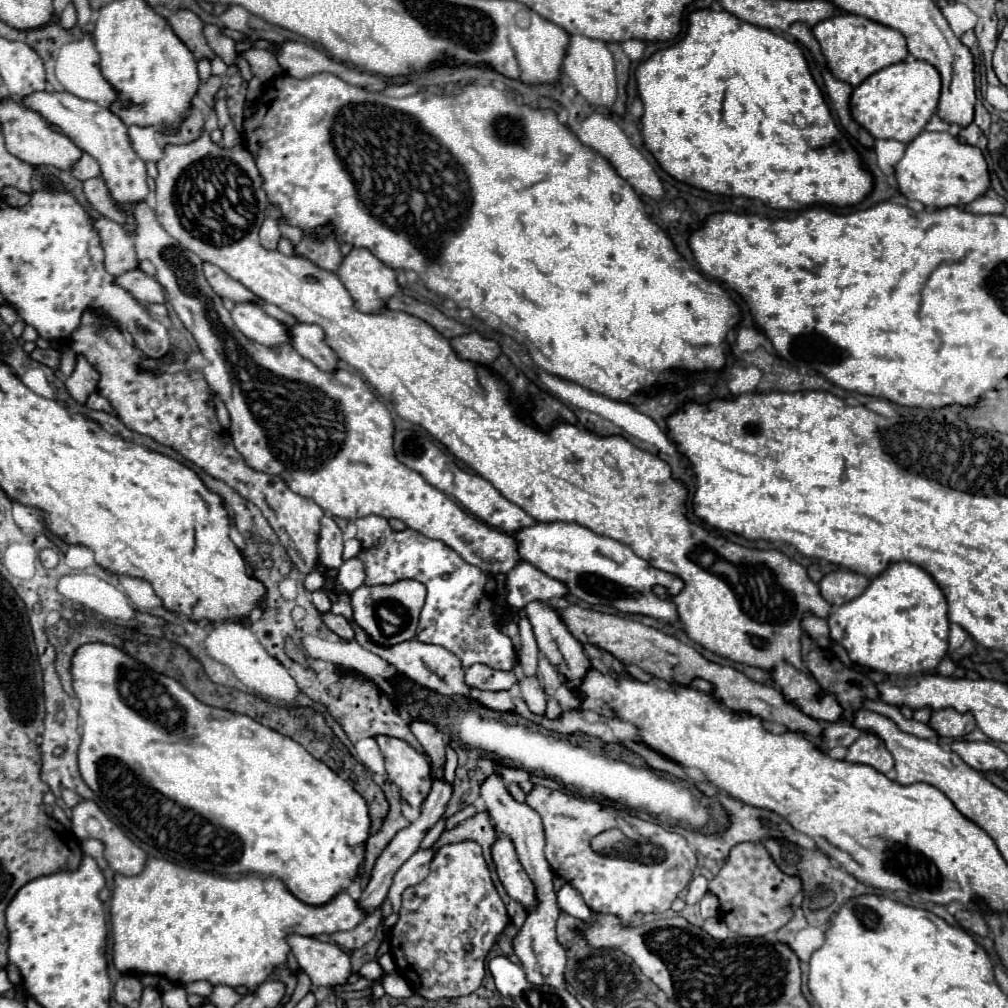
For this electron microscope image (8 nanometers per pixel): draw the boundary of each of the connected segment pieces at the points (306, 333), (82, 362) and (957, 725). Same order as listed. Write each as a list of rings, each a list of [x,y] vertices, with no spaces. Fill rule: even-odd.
[[[297,323],[289,331],[291,331],[291,345],[295,347],[295,351],[299,355],[313,361],[321,371],[337,371],[339,357],[327,345],[325,333],[323,333],[321,327]]]
[[[77,357],[77,367],[71,377],[67,377],[65,387],[77,403],[85,403],[87,397],[97,389],[99,373],[87,363],[85,357]]]
[[[953,707],[933,711],[929,725],[941,737],[953,737],[953,739],[965,737],[967,733],[971,733],[977,727],[977,723],[975,723],[975,719],[973,719],[971,713],[959,713]]]

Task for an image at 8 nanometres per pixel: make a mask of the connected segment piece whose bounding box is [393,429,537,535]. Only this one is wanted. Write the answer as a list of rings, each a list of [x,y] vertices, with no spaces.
[[[401,429],[401,431],[395,431],[393,433],[393,449],[395,449],[395,457],[405,467],[417,471],[429,485],[437,487],[445,495],[451,495],[451,497],[459,499],[459,503],[467,511],[471,511],[475,517],[479,517],[487,525],[497,527],[499,531],[511,535],[511,533],[517,533],[517,531],[521,531],[521,529],[531,527],[533,523],[537,523],[521,507],[517,507],[515,503],[507,501],[487,479],[483,479],[477,473],[467,473],[467,471],[459,469],[449,455],[443,455],[443,451],[433,441],[427,441],[425,431],[421,431],[421,429],[419,431],[417,429]]]

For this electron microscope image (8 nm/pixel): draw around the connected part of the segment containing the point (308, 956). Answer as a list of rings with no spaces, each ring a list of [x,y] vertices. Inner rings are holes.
[[[289,935],[287,945],[313,985],[335,987],[347,983],[351,975],[351,961],[337,945],[303,935]]]

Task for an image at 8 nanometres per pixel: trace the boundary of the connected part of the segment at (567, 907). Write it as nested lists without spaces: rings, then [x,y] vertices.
[[[565,883],[557,891],[557,905],[559,905],[561,911],[565,911],[567,915],[573,915],[581,921],[587,921],[591,917],[591,909],[581,899],[581,893],[577,889],[573,889],[569,883]]]

